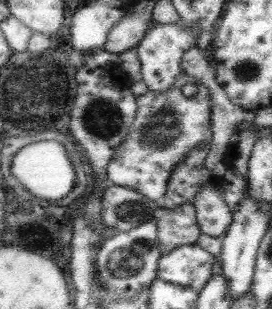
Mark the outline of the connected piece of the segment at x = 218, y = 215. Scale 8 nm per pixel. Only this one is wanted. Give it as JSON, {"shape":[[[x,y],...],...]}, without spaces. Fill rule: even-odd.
{"shape":[[[217,184],[203,185],[203,189],[199,189],[199,195],[191,204],[195,206],[197,224],[201,228],[201,233],[211,237],[224,235],[232,222],[233,213],[221,197]]]}

